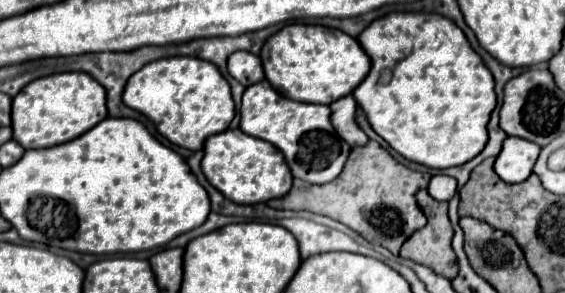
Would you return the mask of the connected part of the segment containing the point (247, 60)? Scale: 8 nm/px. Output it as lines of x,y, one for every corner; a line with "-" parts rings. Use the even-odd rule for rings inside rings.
236,51
228,57
228,73
242,83
244,87
254,85
264,79
262,61
258,55
252,55
250,51

